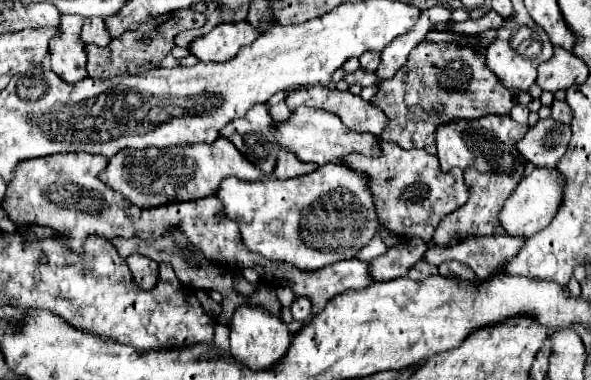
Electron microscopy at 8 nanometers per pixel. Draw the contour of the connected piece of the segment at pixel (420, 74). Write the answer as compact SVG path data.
M422 41L412 49L406 65L390 81L378 83L378 93L372 103L390 119L388 127L380 135L382 141L396 143L402 149L424 149L434 143L438 125L486 115L508 115L514 107L514 99L516 105L528 105L532 101L528 93L506 89L498 77L486 69L486 59L480 49Z

